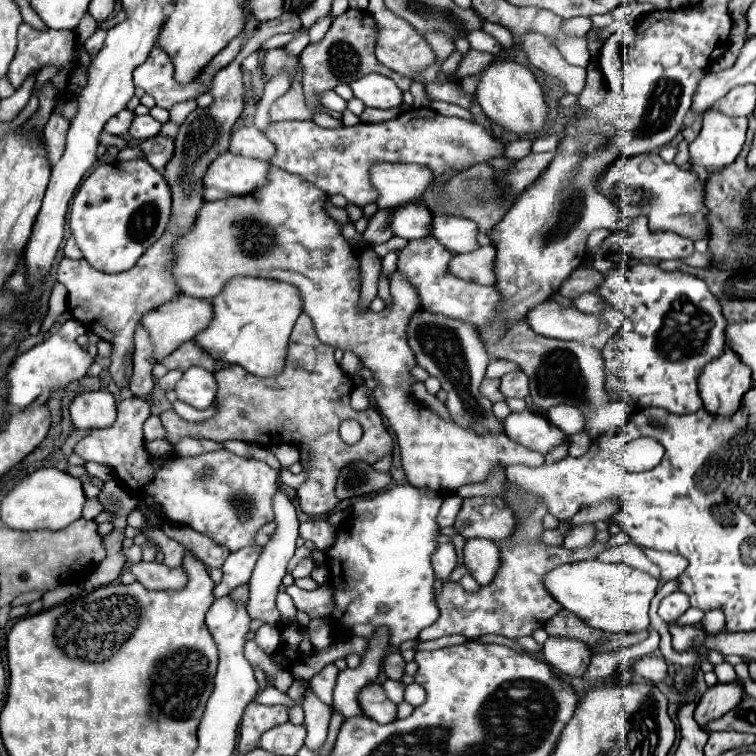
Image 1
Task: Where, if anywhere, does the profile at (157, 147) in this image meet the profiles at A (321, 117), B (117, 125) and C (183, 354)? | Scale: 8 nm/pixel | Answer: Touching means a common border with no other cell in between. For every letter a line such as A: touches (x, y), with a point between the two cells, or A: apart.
A: apart
B: apart
C: apart

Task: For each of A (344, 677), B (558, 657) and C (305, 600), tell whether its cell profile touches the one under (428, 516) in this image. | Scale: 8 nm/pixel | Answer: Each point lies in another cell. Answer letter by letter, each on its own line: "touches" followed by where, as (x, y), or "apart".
A: touches (389, 634)
B: apart
C: touches (333, 597)

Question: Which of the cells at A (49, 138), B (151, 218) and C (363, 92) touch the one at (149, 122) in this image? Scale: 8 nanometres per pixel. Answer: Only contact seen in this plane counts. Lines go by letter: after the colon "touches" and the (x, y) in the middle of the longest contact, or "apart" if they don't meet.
A: apart
B: apart
C: apart

